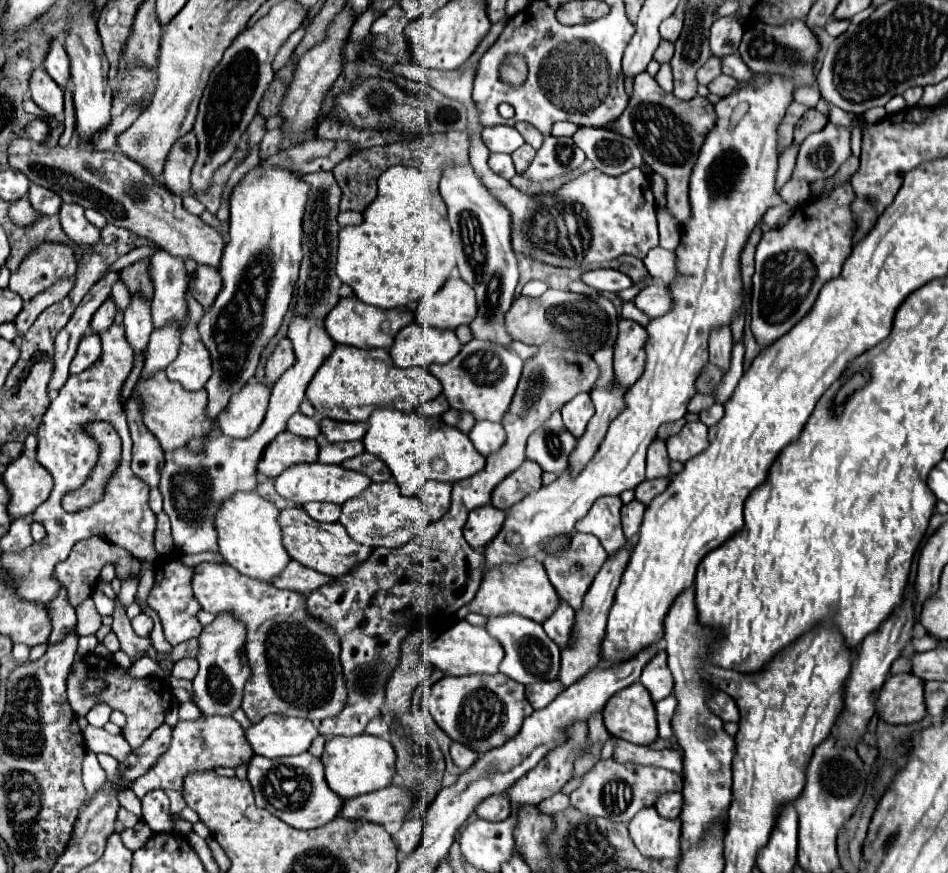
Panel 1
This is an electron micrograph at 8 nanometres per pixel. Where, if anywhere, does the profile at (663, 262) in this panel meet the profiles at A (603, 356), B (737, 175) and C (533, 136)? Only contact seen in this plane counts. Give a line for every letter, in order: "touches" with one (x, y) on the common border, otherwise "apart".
A: apart
B: touches (675, 268)
C: apart

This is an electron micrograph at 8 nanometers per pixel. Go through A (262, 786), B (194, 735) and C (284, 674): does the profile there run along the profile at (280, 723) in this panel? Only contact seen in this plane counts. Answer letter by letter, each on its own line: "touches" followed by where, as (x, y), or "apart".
A: touches (280, 756)
B: touches (248, 743)
C: touches (286, 715)

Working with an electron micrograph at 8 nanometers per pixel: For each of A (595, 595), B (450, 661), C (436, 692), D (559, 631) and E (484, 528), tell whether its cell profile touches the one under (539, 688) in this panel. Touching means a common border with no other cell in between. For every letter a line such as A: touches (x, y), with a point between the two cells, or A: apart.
A: touches (560, 683)
B: apart
C: touches (527, 698)
D: apart
E: apart

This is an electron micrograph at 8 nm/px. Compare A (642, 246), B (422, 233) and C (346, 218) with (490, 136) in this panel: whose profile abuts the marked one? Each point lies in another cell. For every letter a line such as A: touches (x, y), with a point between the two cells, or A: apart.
A: touches (482, 141)
B: apart
C: apart

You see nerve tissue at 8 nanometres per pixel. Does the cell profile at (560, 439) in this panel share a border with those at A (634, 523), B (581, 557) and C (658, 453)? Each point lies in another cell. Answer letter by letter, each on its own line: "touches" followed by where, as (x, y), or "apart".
A: apart
B: apart
C: apart

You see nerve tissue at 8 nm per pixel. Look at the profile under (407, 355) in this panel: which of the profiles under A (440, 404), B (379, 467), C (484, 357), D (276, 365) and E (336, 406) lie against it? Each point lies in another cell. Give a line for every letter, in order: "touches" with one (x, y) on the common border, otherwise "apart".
A: apart
B: apart
C: touches (449, 360)
D: apart
E: touches (402, 367)

